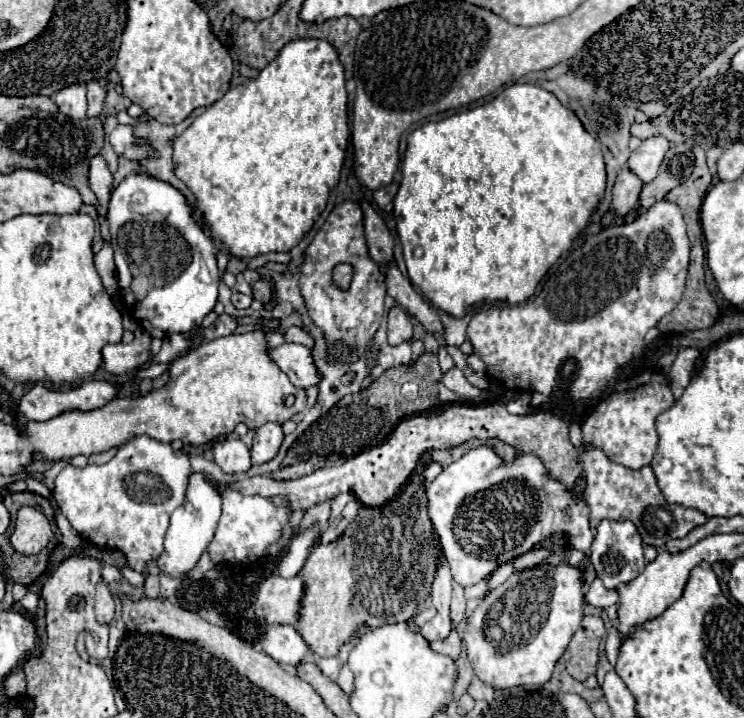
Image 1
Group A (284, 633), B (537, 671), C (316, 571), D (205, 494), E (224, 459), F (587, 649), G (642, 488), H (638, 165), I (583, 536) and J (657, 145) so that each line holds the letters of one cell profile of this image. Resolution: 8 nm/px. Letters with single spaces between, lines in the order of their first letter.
A
B
C
D
E
F
G
H J
I

